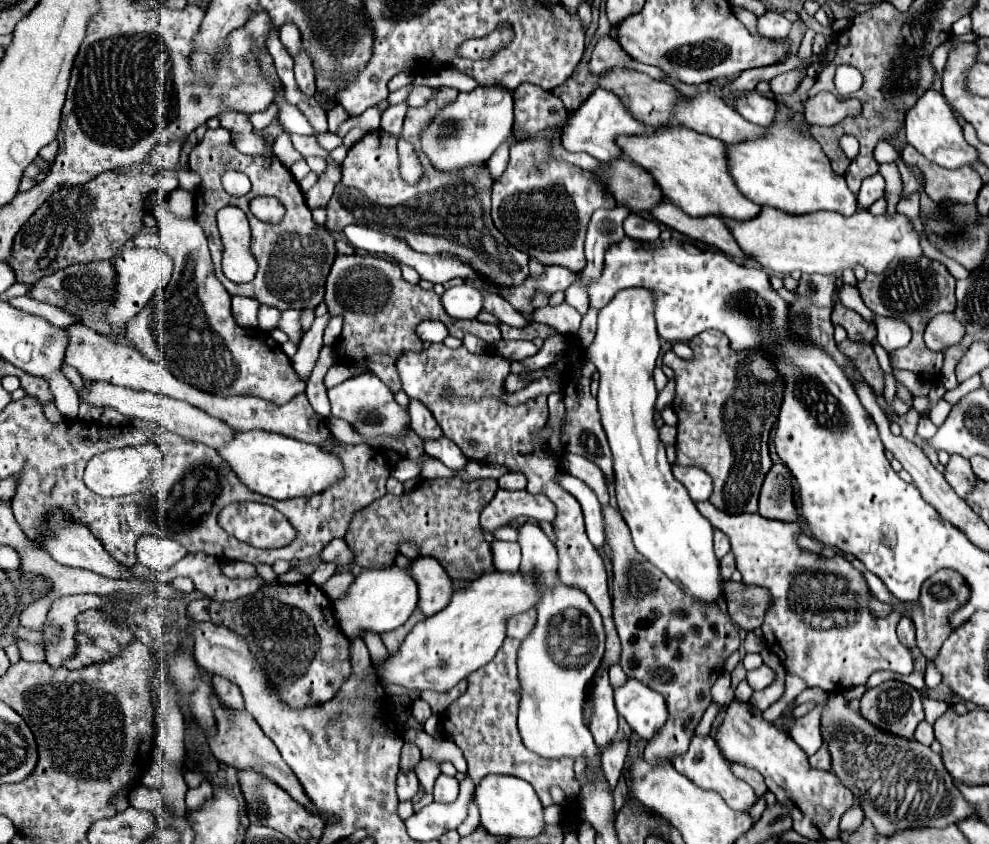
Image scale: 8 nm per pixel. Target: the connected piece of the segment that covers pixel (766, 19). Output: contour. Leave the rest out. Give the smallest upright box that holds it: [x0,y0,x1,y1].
[757,10,791,38]

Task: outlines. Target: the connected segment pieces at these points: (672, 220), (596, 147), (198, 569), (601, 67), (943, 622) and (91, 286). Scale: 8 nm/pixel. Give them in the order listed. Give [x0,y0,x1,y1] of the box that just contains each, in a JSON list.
[[653,202,749,260],[561,88,655,162],[131,554,265,602],[589,36,665,80],[871,570,969,660],[29,262,113,334]]

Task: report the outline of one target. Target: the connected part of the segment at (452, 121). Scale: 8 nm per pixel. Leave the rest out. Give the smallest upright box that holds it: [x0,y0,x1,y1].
[421,86,513,172]

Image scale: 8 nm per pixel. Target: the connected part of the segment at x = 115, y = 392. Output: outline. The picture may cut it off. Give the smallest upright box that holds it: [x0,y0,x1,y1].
[79,382,235,448]

